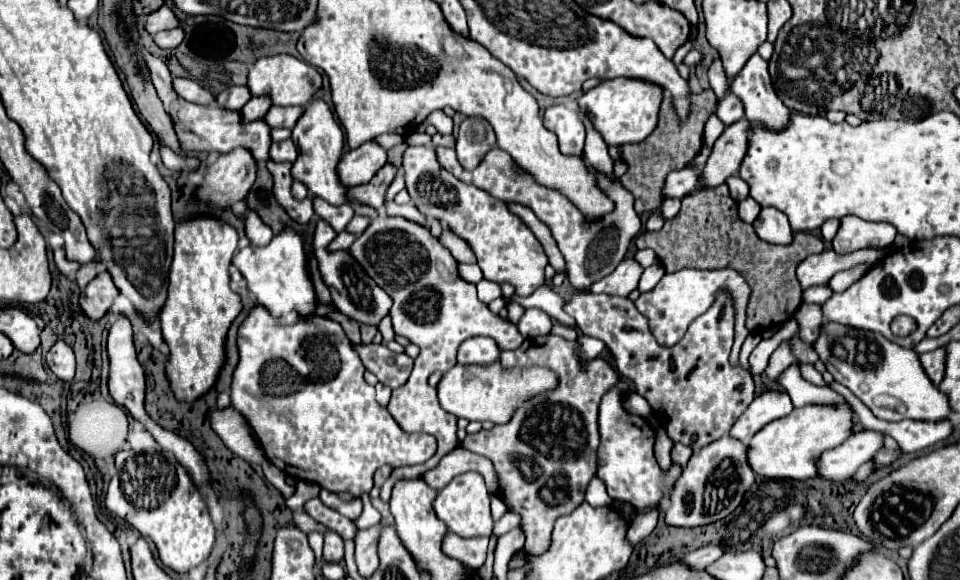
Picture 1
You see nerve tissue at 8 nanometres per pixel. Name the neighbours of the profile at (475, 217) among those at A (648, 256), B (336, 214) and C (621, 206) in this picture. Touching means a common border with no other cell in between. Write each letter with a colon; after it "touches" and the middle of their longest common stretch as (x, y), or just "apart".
A: apart
B: apart
C: touches (486, 191)

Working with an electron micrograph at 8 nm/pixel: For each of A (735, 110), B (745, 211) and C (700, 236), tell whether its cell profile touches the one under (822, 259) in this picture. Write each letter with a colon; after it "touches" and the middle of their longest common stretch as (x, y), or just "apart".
A: apart
B: apart
C: touches (801, 261)

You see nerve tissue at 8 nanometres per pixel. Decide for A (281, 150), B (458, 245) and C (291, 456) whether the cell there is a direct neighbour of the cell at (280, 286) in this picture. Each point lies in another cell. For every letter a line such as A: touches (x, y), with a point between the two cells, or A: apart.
A: apart
B: apart
C: touches (285, 315)

